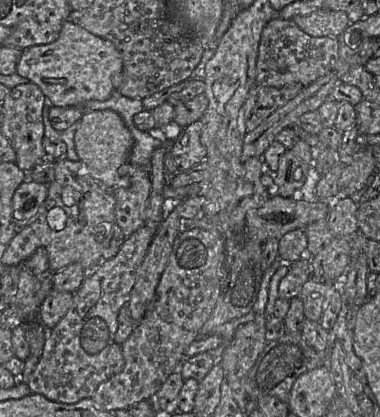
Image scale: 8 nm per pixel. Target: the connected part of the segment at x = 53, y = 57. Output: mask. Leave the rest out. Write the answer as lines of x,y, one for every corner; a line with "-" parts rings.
68,19
62,24
54,42
25,49
16,66
16,73
37,84
47,100
57,107
82,106
91,100
107,100
121,84
122,71
122,57
111,41

